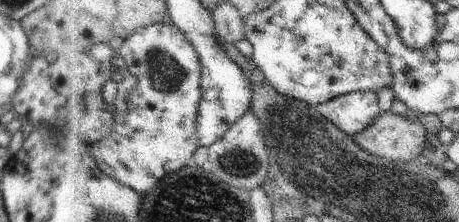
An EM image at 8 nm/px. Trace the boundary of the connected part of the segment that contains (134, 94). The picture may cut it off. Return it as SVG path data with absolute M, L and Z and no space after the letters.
M163 22L140 29L126 38L121 48L121 58L128 64L129 75L120 84L119 97L113 106L117 131L95 145L93 155L107 175L113 175L113 179L139 189L141 193L149 193L169 173L187 167L202 146L199 122L205 99L204 63L201 61L201 52L185 35L185 31L175 23L168 25Z

